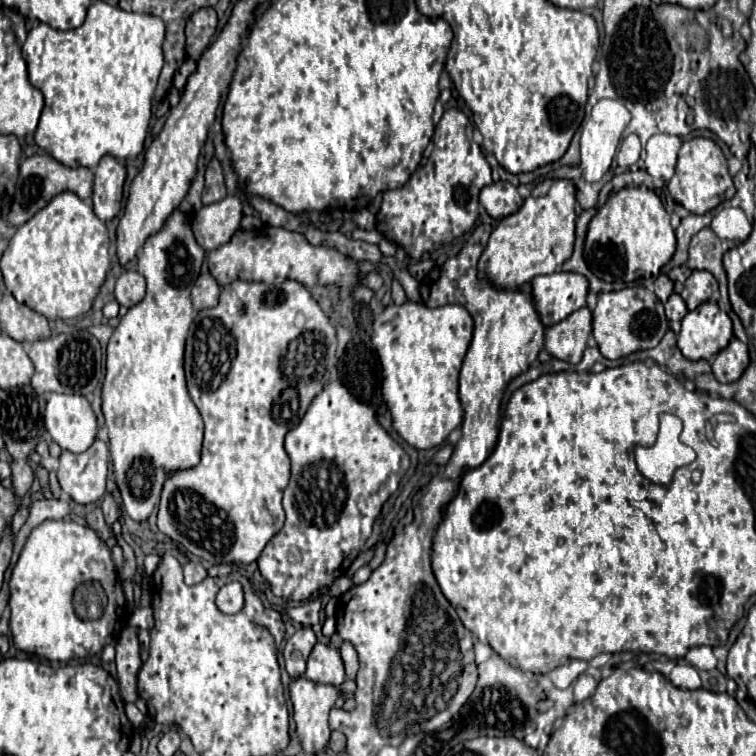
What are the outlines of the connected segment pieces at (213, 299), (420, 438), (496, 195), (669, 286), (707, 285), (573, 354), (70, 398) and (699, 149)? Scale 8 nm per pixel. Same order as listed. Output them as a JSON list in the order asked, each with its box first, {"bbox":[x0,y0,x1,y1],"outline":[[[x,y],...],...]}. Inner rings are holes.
[{"bbox":[191,274,219,310],"outline":[[[201,274],[191,290],[191,300],[193,300],[193,310],[203,310],[203,308],[213,308],[219,300],[219,284],[211,274]]]},{"bbox":[249,195,473,450],"outline":[[[250,195],[249,201],[268,226],[301,232],[306,240],[317,245],[329,245],[357,261],[367,260],[377,265],[384,263],[394,272],[407,293],[409,302],[401,306],[385,308],[373,322],[371,344],[381,360],[381,394],[393,416],[393,428],[399,436],[417,450],[429,450],[441,446],[445,438],[463,422],[463,408],[459,402],[459,370],[463,356],[471,344],[473,320],[469,312],[459,304],[441,308],[427,308],[417,304],[420,300],[419,282],[394,257],[384,256],[377,245],[362,240],[353,240],[340,231],[323,232],[310,228],[302,219],[259,196]],[[333,237],[333,243],[330,239]]]},{"bbox":[479,182,523,218],"outline":[[[495,182],[481,190],[479,202],[483,204],[483,208],[487,210],[487,214],[491,218],[505,218],[505,216],[515,214],[521,208],[523,198],[519,196],[519,192],[513,184]]]},{"bbox":[655,276,673,302],"outline":[[[659,276],[655,280],[655,294],[657,294],[657,298],[661,302],[667,302],[667,298],[671,296],[671,292],[673,292],[673,282],[667,276]]]},{"bbox":[681,270,717,310],"outline":[[[693,270],[693,274],[685,280],[683,286],[685,288],[681,292],[681,298],[685,300],[689,310],[695,310],[699,304],[707,302],[717,292],[717,280],[711,272],[705,270]]]},{"bbox":[545,308,591,364],"outline":[[[579,308],[559,324],[547,328],[545,350],[559,360],[579,364],[591,336],[591,310]]]},{"bbox":[45,394,97,452],"outline":[[[49,394],[45,428],[51,438],[69,452],[85,452],[97,436],[97,416],[85,396]]]},{"bbox":[667,138,735,214],"outline":[[[693,138],[683,142],[673,178],[667,182],[669,198],[693,214],[705,214],[735,194],[733,176],[727,170],[727,160],[721,148],[711,138]]]}]

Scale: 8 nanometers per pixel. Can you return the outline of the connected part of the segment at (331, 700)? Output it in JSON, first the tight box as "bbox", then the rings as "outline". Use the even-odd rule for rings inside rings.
{"bbox":[289,678,353,754],"outline":[[[295,678],[289,688],[291,688],[291,702],[293,702],[295,734],[299,738],[299,744],[301,744],[305,754],[321,754],[327,748],[329,736],[331,736],[331,730],[329,730],[329,724],[327,724],[329,710],[337,702],[339,692],[353,692],[353,682],[347,680],[343,684],[343,688],[331,688],[331,686],[325,686],[325,684],[315,684],[307,678]]]}

